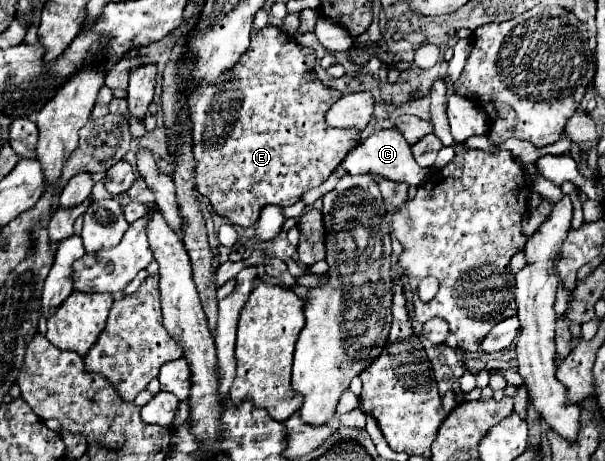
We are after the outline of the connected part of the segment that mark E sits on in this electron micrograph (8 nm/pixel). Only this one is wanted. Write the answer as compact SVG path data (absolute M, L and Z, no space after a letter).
M276 25L254 29L248 51L234 67L234 81L230 79L230 71L216 83L200 81L196 95L188 105L190 119L194 123L192 149L196 159L196 189L208 197L216 215L246 229L258 221L264 205L272 203L290 207L300 201L306 191L322 185L344 161L348 151L360 143L360 133L352 129L336 129L326 123L326 111L342 97L342 93L324 87L320 79L306 79L306 73L316 67L316 51L296 43Z

